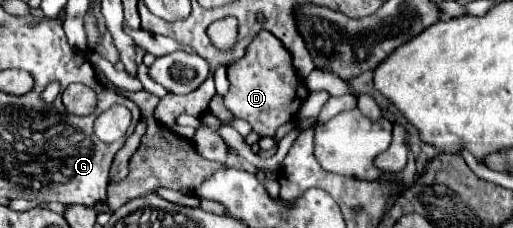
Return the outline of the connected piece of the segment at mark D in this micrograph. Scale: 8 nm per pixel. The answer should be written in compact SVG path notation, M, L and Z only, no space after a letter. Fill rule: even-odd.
M262 30L252 40L246 58L228 66L228 80L230 90L224 96L224 106L232 112L234 118L246 120L252 126L252 132L256 132L260 138L274 136L282 124L286 124L296 116L296 112L308 98L308 90L292 66L290 54L282 46L282 42L278 42L278 38L274 38L274 34L270 34L268 30ZM296 86L298 86L298 106L294 106Z

